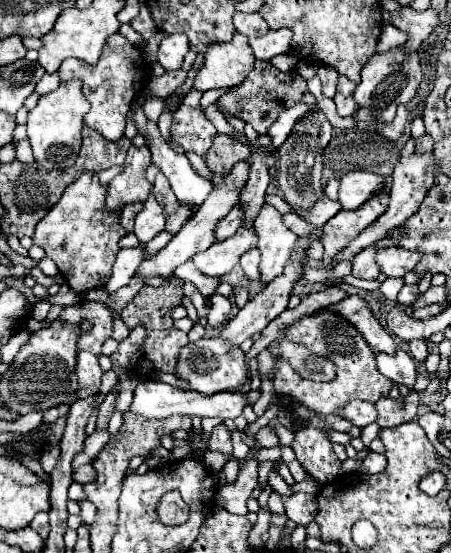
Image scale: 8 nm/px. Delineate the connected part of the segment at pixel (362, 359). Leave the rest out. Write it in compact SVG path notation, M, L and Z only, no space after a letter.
M320 310L316 314L310 314L310 316L302 318L300 322L296 322L294 326L290 326L286 330L286 338L282 338L282 340L302 342L314 354L328 356L336 364L338 376L336 376L334 382L312 382L312 380L300 378L290 368L288 362L284 362L284 360L278 362L278 370L276 370L276 378L274 378L274 388L276 388L278 396L302 402L310 410L318 412L320 416L326 416L326 414L336 414L338 416L338 410L354 398L376 402L376 400L388 396L388 392L394 384L392 380L388 380L386 376L382 376L376 370L374 350L366 344L366 340L358 334L358 330L354 326L350 326L346 320L342 320L340 316L336 316L334 312L330 312L330 310Z

